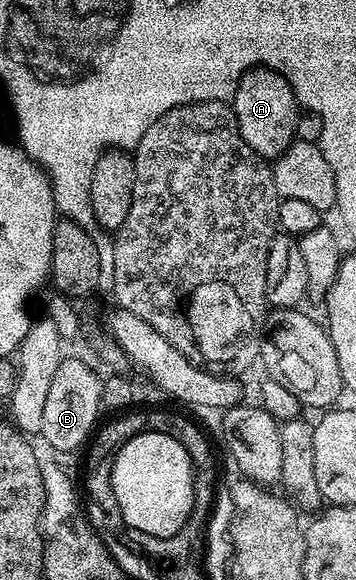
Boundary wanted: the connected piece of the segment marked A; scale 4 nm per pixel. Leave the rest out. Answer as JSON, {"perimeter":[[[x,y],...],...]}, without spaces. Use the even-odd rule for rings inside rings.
{"perimeter":[[[267,68],[245,70],[230,105],[236,114],[242,140],[246,140],[246,144],[250,144],[250,148],[254,148],[260,158],[280,158],[293,144],[296,138],[298,103],[290,84],[278,72]]]}

